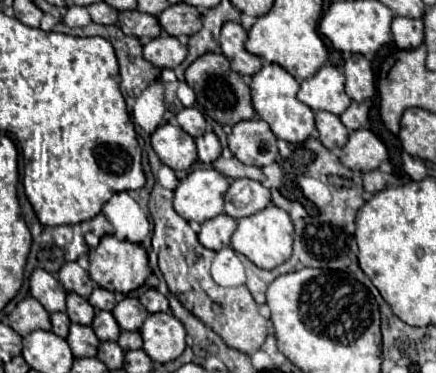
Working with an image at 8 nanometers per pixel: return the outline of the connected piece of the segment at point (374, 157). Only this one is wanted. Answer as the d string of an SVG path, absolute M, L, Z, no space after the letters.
M357 129L357 131L351 131L349 133L349 141L345 143L345 147L341 149L341 155L339 155L341 163L353 171L373 171L377 169L385 159L387 159L387 149L385 145L369 131L369 129Z

